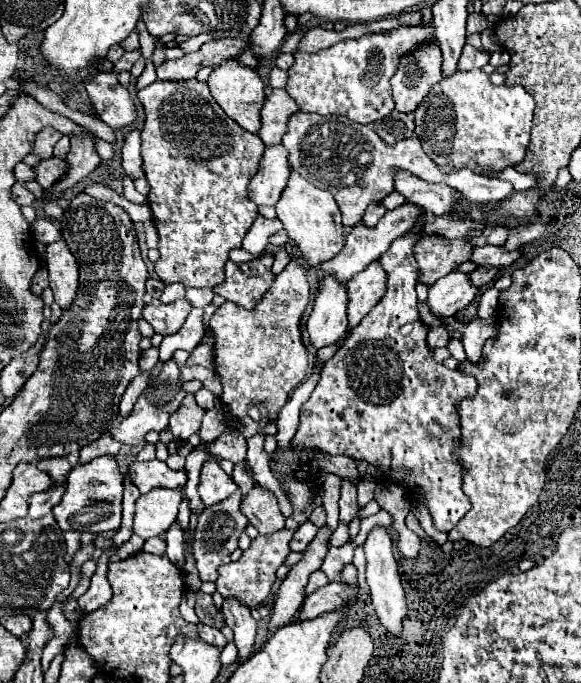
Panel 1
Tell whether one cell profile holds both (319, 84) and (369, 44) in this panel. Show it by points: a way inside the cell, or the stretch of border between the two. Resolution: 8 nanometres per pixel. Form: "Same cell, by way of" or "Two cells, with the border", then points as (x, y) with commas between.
Same cell, by way of (328, 59), (359, 71), (361, 61)

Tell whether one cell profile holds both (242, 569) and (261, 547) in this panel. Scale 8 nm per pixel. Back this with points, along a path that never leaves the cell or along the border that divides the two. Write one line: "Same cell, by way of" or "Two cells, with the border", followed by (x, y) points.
Same cell, by way of (248, 557)

